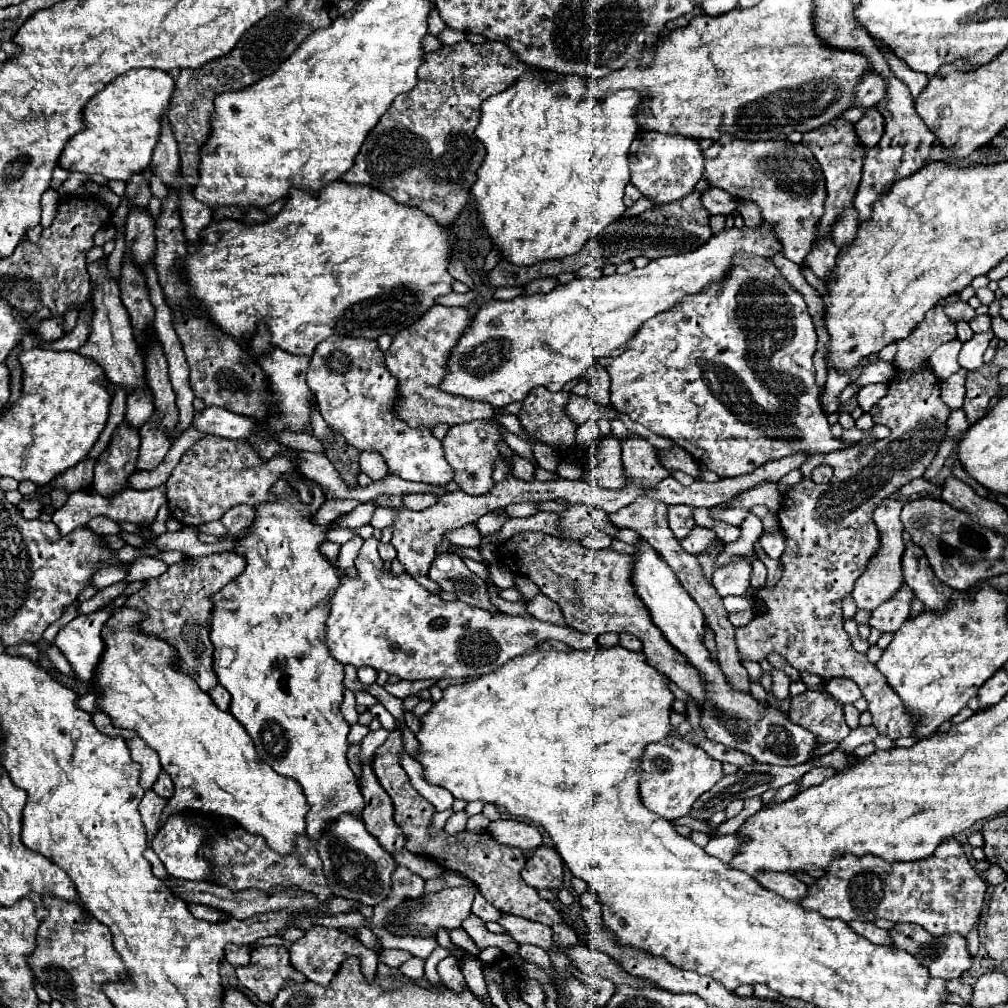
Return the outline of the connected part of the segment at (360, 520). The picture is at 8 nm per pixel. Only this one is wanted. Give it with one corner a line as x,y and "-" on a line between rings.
367,501
367,503
361,503
357,509
353,509
351,513
339,517
339,525
341,527
363,527
371,521
373,513
377,509
377,503
375,501

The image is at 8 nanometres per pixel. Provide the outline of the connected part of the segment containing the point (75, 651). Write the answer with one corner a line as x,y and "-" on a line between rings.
125,595
113,599
111,605
89,613
75,617
65,629
61,629
55,637
55,645
61,649
61,653
71,663
77,679
85,685
93,685
95,668
99,665
99,659
105,651
105,643
101,639
101,627
107,623
107,619
113,615
117,607
125,603

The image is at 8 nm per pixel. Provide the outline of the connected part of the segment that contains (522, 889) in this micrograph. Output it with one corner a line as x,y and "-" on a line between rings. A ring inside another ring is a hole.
399,729
391,731
387,741
377,749
375,757
373,757
373,771
381,783
381,787
387,791
387,795
393,801
395,807
395,823
401,825
403,833
407,835
407,849
415,855
423,855
433,859
435,863
439,863
443,869
447,871
459,871
465,877
469,877
483,893
483,897
497,907
503,913
511,913
511,915
519,915
525,917
529,921
539,921
545,923
549,927
553,925
561,925
565,923
565,919
561,917
561,913
545,899
541,899
537,895
537,889
529,887
523,879
521,879
521,869
525,867
525,855
521,849
515,847
507,847
507,845
499,845
491,833
483,831
461,831
461,833
447,833
445,829
439,831
437,837
433,837
429,833
431,827
431,819
435,813
435,807
423,799
409,783
409,777
405,773
405,769
401,767
401,753
405,751
403,747
403,735

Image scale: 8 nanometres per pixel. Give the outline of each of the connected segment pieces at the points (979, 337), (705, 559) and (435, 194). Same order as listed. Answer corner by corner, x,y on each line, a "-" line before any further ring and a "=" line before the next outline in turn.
977,333
971,338
971,341
963,343
963,349
959,353
959,365
969,369
969,371
975,371
975,369
981,369
983,367
983,353
985,349
989,347
989,341
991,341
993,333
=
717,539
717,541
713,541
713,545
709,545
709,549
705,549
705,553
697,555
697,561
699,561
705,577
709,577
709,581
711,581
713,571
715,571
715,561
723,553
723,549
725,549
725,543
721,539
=
463,41
427,53
425,63
419,69
417,85
409,93
397,97
391,109
379,119
379,123
367,135
361,153
355,157
355,165
343,175
343,181
379,187
399,203
419,205
437,221
445,225
453,223
463,211
469,199
469,191
477,179
477,169
485,159
485,147
475,137
475,127
479,125
481,115
481,103
487,97
497,95
509,85
513,85
525,69
527,65
521,63
511,49
495,41
487,41
483,45

